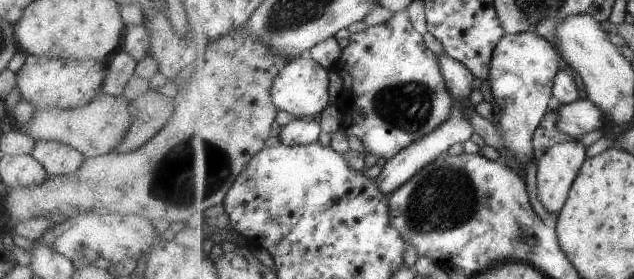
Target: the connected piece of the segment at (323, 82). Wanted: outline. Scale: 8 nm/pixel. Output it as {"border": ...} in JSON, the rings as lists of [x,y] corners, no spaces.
{"border":[[[308,55],[293,58],[274,78],[272,97],[279,110],[289,112],[296,118],[310,118],[315,114],[321,114],[330,104],[329,71]]]}

